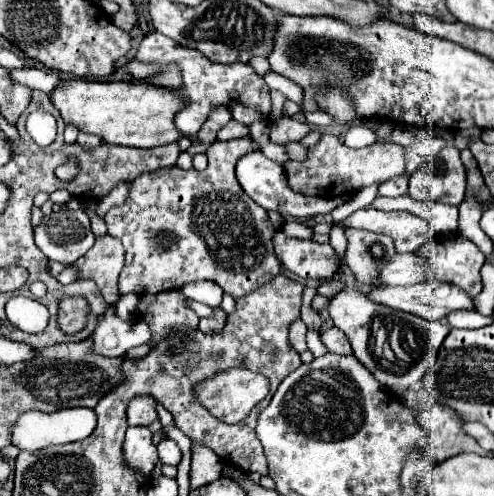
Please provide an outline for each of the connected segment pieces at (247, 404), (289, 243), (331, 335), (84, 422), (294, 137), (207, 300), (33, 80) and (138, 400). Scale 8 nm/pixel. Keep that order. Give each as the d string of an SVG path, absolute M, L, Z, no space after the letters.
M227 369L227 371L219 371L207 379L203 379L201 383L195 383L195 397L197 401L217 419L221 419L223 423L239 423L247 417L247 413L251 411L251 407L255 407L269 391L269 379L265 375L247 371L247 369Z
M283 231L273 235L273 247L281 265L303 279L329 279L341 265L331 245L287 237Z
M331 327L327 331L321 333L321 341L327 347L327 351L331 353L339 353L339 355L353 355L351 345L347 341L347 337L343 335L343 331L339 331L337 327Z
M73 407L73 409L61 409L53 413L41 413L41 411L27 411L21 415L13 427L13 445L17 445L21 451L41 451L47 445L63 445L81 441L87 435L93 433L97 425L97 415L93 409L87 407Z
M285 115L281 121L271 125L269 137L271 137L273 143L283 145L283 143L289 143L289 141L301 141L309 131L311 131L311 127L307 123L293 121L291 117Z
M207 281L191 283L189 287L183 287L181 291L189 299L205 303L209 307L219 307L221 305L221 297L223 297L223 289L219 285L215 285L215 283L207 283Z
M25 67L25 69L9 69L9 77L15 83L27 85L31 89L39 89L43 93L51 93L59 85L59 75L45 71L45 69L35 69L35 67Z
M135 397L135 399L129 403L129 407L127 407L129 425L147 427L147 425L151 425L155 419L159 419L155 405L157 405L157 401L151 399L151 397Z

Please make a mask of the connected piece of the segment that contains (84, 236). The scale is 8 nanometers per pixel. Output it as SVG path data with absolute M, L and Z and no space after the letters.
M53 211L35 229L35 243L51 261L73 265L93 247L95 235L85 211Z

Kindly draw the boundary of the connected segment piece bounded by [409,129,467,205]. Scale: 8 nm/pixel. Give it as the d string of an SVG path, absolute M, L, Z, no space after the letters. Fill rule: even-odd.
M437 129L437 133L449 143L435 159L417 169L409 179L409 197L417 201L435 201L459 205L465 195L467 175L465 165L459 159L459 151L451 145L453 133Z

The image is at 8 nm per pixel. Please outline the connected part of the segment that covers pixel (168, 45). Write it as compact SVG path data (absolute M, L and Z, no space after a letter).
M157 31L147 33L143 37L143 41L135 53L135 59L145 65L159 63L161 65L159 73L165 73L171 63L175 63L179 67L183 83L181 83L181 87L175 87L171 91L175 91L183 99L183 107L175 115L175 127L177 127L177 131L181 131L183 135L187 135L191 139L195 139L197 131L203 127L203 123L207 121L209 113L215 107L229 109L233 119L247 127L251 127L255 121L271 121L273 105L271 105L271 97L269 97L269 87L263 81L263 77L259 77L257 71L249 63L231 63L231 65L213 63L203 53L189 49L189 47L181 47L179 43L175 43L173 39L161 35Z

